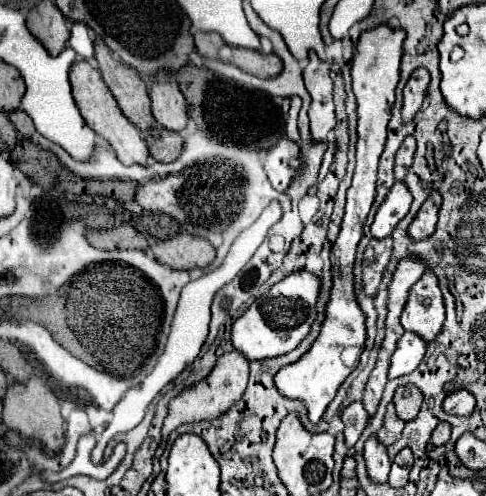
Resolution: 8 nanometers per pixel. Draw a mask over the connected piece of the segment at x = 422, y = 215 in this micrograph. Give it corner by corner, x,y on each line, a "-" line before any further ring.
433,191
427,201
421,205
417,217
413,219
411,227
409,227
409,235
411,239
425,239
429,237
433,231
435,231
435,225
437,225
437,211
441,207
441,195
439,191

